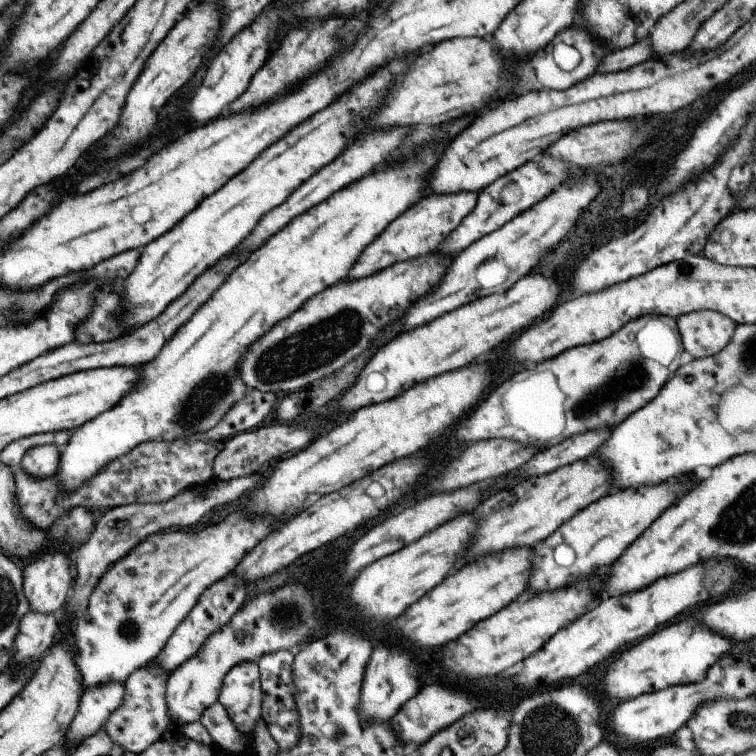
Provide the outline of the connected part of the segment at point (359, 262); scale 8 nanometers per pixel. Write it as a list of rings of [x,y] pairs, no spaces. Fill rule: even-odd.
[[[463,191],[459,192],[459,194],[453,194],[453,196],[427,196],[427,198],[421,198],[419,204],[411,206],[407,212],[403,212],[395,220],[391,220],[391,224],[387,224],[387,228],[367,248],[363,248],[363,252],[359,254],[355,264],[349,268],[347,278],[349,280],[365,278],[365,276],[375,274],[375,272],[395,264],[395,262],[411,260],[411,258],[417,258],[419,254],[433,252],[437,248],[437,244],[451,230],[455,230],[461,224],[461,220],[475,208],[477,195],[477,192]]]

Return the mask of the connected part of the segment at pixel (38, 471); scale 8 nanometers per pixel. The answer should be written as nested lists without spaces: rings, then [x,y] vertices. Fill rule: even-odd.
[[[53,444],[39,445],[27,449],[18,467],[31,478],[47,478],[57,472],[59,448]]]

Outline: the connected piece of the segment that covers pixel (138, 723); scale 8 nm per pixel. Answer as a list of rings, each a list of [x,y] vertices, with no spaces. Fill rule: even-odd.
[[[151,660],[145,666],[131,672],[123,683],[122,703],[105,720],[103,729],[107,736],[113,742],[117,742],[125,752],[138,755],[148,746],[159,741],[161,736],[173,732],[174,721],[167,714],[167,704],[165,704],[165,687],[168,676],[167,672],[163,672]]]

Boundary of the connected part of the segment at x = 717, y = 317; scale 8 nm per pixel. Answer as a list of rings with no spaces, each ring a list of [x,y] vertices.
[[[703,309],[688,312],[672,320],[679,332],[679,341],[694,359],[713,356],[729,342],[735,330],[733,320],[719,312]]]

